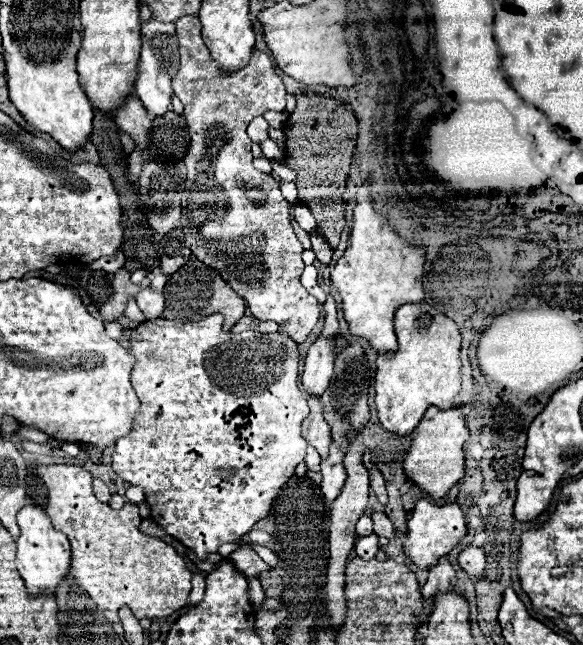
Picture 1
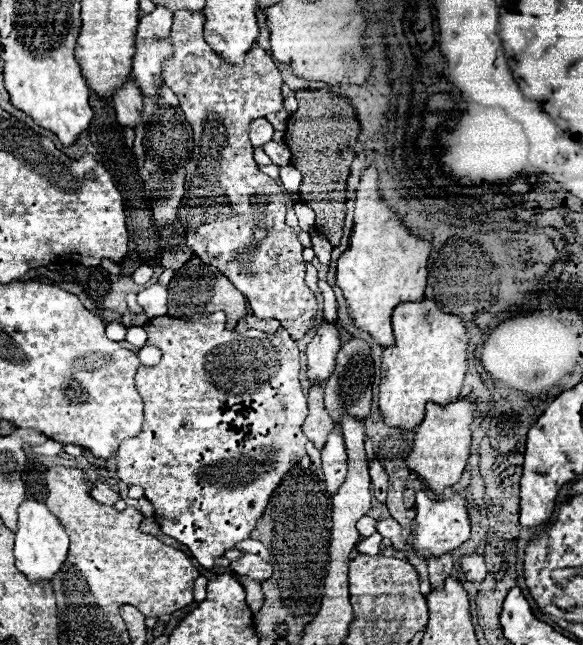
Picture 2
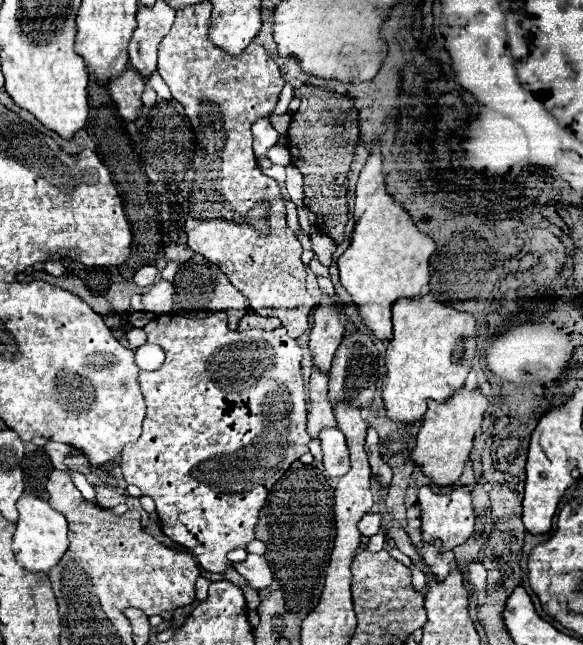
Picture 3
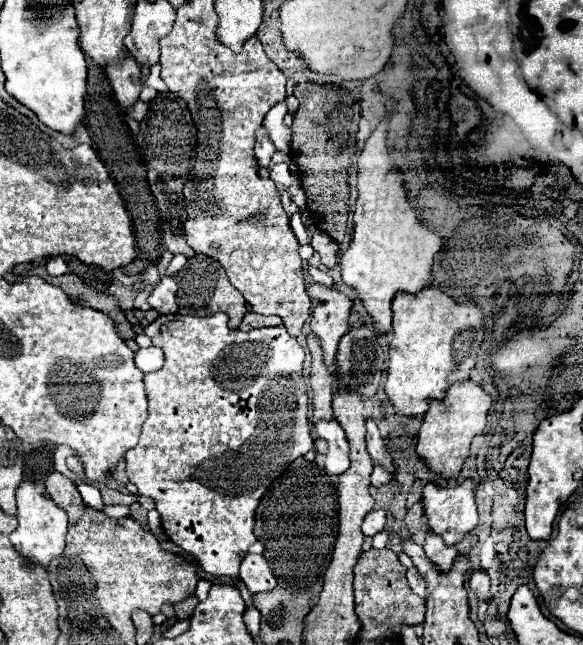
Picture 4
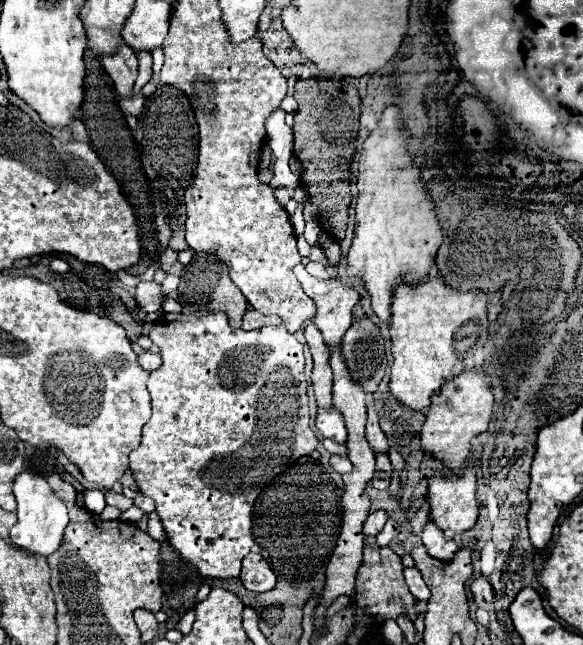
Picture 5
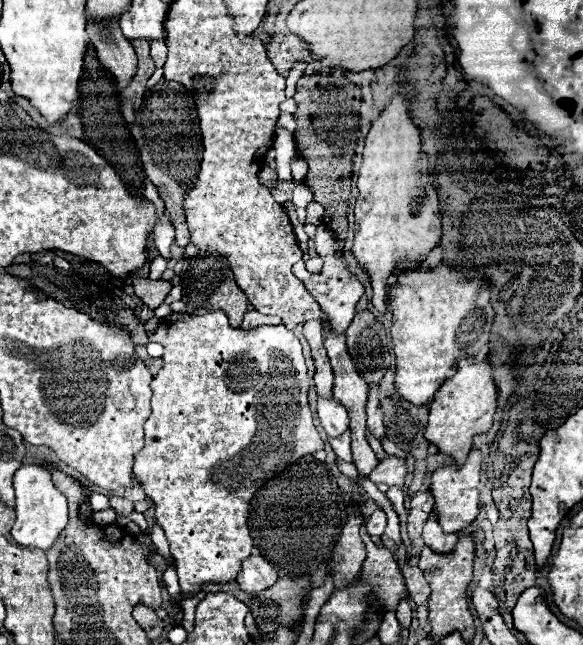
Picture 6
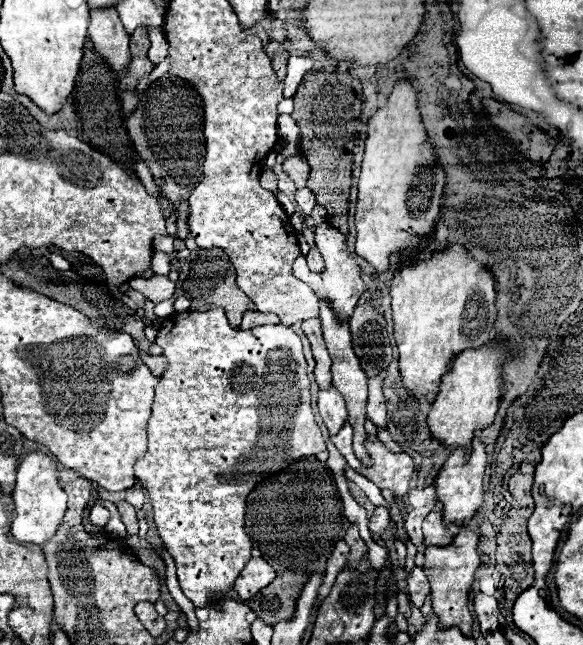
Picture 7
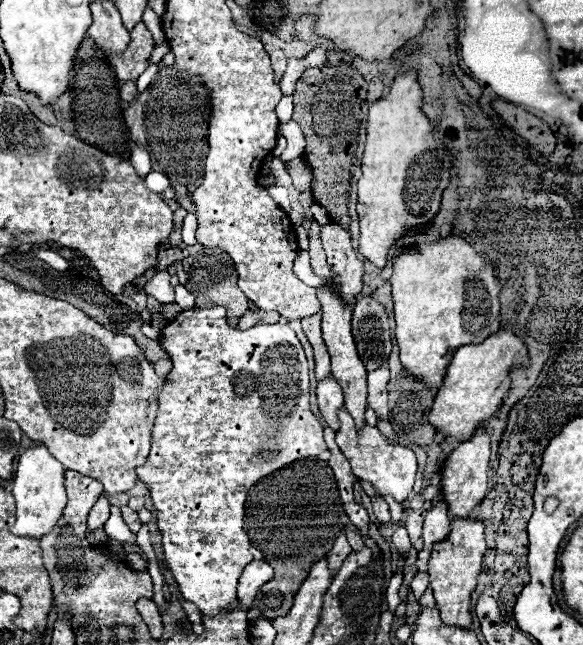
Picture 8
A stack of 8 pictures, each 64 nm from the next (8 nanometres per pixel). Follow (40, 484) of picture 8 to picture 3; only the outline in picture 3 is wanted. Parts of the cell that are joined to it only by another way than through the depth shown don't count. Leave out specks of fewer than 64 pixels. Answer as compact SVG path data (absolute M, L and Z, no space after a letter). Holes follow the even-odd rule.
M24 494L18 500L18 522L16 522L16 534L14 534L14 556L18 560L18 564L28 570L28 572L44 572L48 574L64 556L64 552L68 550L68 524L64 520L64 516L56 510L50 508L50 504L46 500L36 498L34 494Z

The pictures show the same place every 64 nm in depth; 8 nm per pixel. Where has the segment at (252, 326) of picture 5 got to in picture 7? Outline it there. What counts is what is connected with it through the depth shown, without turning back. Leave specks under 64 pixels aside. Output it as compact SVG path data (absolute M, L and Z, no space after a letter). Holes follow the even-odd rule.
M248 310L242 318L240 328L250 330L250 328L256 328L256 326L262 326L262 324L278 324L278 322L280 322L280 318L276 314L262 314L262 312Z

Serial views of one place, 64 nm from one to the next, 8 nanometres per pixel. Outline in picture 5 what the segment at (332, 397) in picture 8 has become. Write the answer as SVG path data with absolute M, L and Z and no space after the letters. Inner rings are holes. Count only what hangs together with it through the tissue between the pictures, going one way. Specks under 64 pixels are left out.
M334 408L328 412L320 412L316 416L316 428L324 438L330 438L334 442L346 442L346 428L342 414Z

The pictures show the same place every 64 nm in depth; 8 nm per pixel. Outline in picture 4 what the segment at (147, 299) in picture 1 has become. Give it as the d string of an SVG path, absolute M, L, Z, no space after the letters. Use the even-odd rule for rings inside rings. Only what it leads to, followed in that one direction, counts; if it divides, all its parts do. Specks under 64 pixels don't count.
M163 276L158 284L152 290L152 294L148 296L148 304L152 306L152 310L158 310L160 314L176 314L178 306L176 306L176 292L178 284L174 277Z

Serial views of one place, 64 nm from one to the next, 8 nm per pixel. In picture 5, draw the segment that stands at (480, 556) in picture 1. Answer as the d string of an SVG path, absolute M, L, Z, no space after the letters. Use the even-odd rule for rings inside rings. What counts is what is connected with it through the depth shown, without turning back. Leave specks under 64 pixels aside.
M484 576L474 578L472 584L470 584L470 590L472 590L474 600L476 600L478 606L484 606L484 608L486 608L486 606L494 600L494 596L492 596L492 586L490 586L490 582L488 582Z

